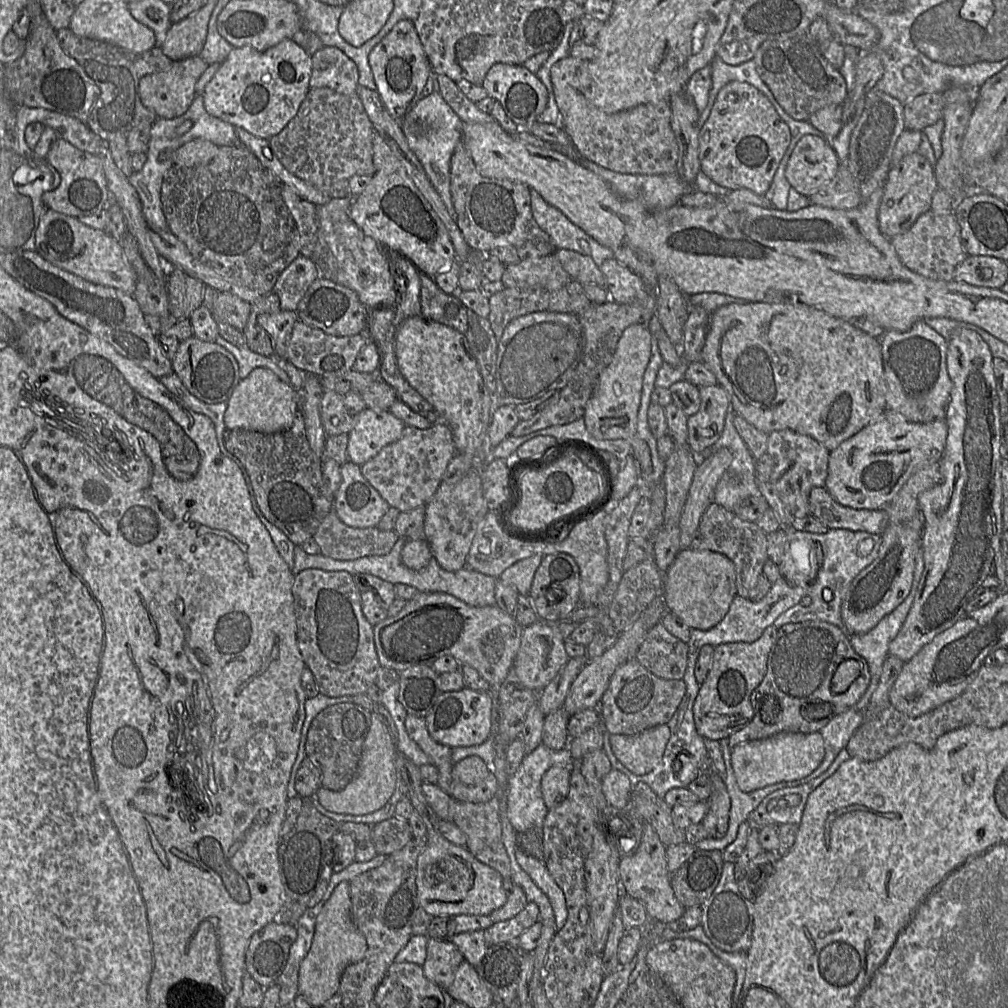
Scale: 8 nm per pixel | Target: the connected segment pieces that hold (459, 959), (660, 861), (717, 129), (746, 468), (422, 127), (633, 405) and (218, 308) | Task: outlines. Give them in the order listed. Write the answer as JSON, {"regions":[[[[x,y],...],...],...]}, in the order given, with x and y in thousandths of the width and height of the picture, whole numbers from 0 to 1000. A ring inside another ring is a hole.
{"regions":[[[[430,931],[425,934],[419,961],[426,973],[442,983],[459,954],[461,954],[459,947],[444,931]]],[[[639,814],[638,818],[639,824],[633,841],[625,848],[616,849],[614,853],[616,883],[618,887],[638,896],[646,914],[665,916],[674,912],[681,900],[674,896],[666,880],[661,839],[656,835],[646,817]]],[[[724,80],[711,92],[702,117],[693,127],[694,170],[707,181],[724,188],[739,187],[757,193],[765,184],[785,136],[782,124],[751,87],[739,80]]],[[[727,409],[722,410],[713,437],[696,450],[690,451],[693,459],[698,453],[715,444],[721,444],[726,448],[727,456],[713,476],[707,493],[707,499],[725,508],[728,508],[728,505],[738,495],[756,492],[751,482],[749,470],[750,455],[726,420],[726,415],[729,413]]],[[[434,90],[418,97],[398,122],[408,149],[412,152],[428,183],[438,194],[445,212],[452,217],[446,189],[446,160],[453,143],[458,139],[455,115]]],[[[642,322],[622,324],[606,359],[596,369],[577,416],[583,429],[593,437],[625,437],[631,434],[638,374],[647,350],[648,333]]],[[[215,290],[211,310],[216,316],[241,327],[244,323],[250,302],[227,290]]]]}

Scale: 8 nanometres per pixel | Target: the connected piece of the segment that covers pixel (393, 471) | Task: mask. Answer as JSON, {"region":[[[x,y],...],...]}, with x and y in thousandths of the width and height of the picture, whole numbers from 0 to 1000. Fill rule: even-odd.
{"region":[[[430,421],[425,426],[403,423],[397,435],[358,461],[362,475],[387,501],[398,507],[422,502],[434,487],[446,456],[453,449],[447,425]]]}

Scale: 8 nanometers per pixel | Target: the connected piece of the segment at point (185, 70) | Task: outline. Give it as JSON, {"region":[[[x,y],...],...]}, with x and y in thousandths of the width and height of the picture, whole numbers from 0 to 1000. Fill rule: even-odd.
{"region":[[[194,55],[173,62],[167,69],[143,75],[137,84],[141,103],[157,117],[172,118],[181,115],[191,101],[194,95],[193,84],[206,65],[206,63]]]}

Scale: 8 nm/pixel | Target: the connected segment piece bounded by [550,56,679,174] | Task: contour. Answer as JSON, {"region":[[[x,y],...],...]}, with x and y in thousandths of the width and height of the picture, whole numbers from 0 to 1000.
{"region":[[[562,56],[549,63],[547,82],[550,99],[558,114],[557,125],[564,133],[566,143],[573,152],[601,168],[621,173],[666,173],[672,171],[674,148],[666,127],[667,109],[664,99],[634,103],[611,112],[601,112],[587,104],[576,91],[578,72],[583,72],[584,59]]]}

